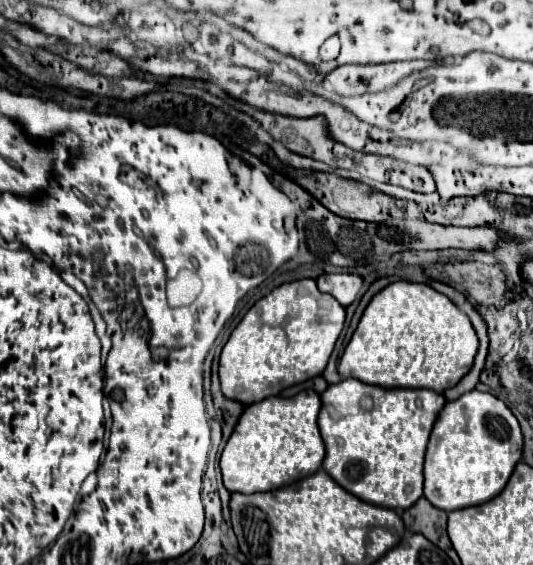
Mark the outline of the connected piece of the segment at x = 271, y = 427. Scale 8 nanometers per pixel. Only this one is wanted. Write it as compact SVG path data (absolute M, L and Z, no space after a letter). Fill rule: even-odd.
M303 390L293 398L271 396L245 408L223 454L221 472L229 492L269 492L293 484L321 468L325 446L317 428L321 398L315 390Z

